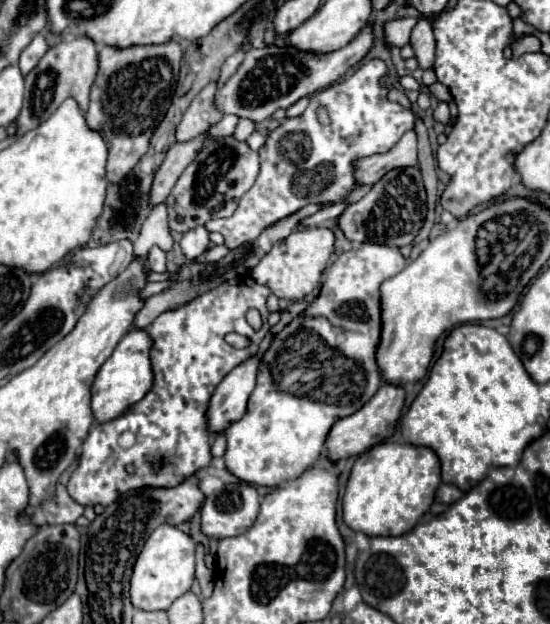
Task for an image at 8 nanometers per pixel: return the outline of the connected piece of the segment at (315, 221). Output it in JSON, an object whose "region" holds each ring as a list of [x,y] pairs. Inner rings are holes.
{"region":[[[341,201],[334,205],[327,206],[314,215],[302,219],[300,223],[302,223],[302,225],[304,225],[305,227],[317,227],[327,220],[338,217],[344,211],[344,209],[348,207],[348,205],[349,204],[346,201]]]}

